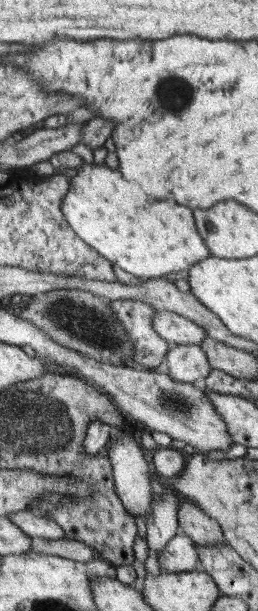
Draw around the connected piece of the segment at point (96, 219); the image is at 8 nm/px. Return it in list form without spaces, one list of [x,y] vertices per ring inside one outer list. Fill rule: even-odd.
[[[83,162],[81,170],[71,178],[71,188],[63,198],[61,212],[85,244],[95,248],[113,266],[143,280],[189,270],[211,256],[195,228],[195,218],[185,206],[149,200],[139,184],[127,182],[119,170],[109,170],[105,164],[89,166]]]

